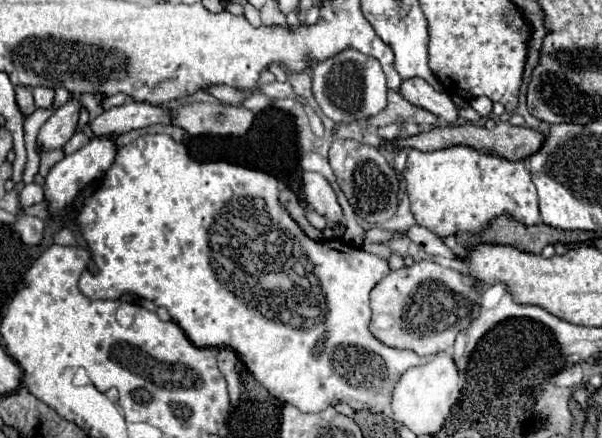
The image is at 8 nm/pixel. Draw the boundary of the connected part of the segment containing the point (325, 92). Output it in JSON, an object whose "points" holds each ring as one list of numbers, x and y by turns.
{"points":[[354,49,340,51,338,55,316,63,312,69,312,89,324,115,336,123,356,123,370,119,378,115,388,103,388,87,380,63,374,57,368,57]]}

